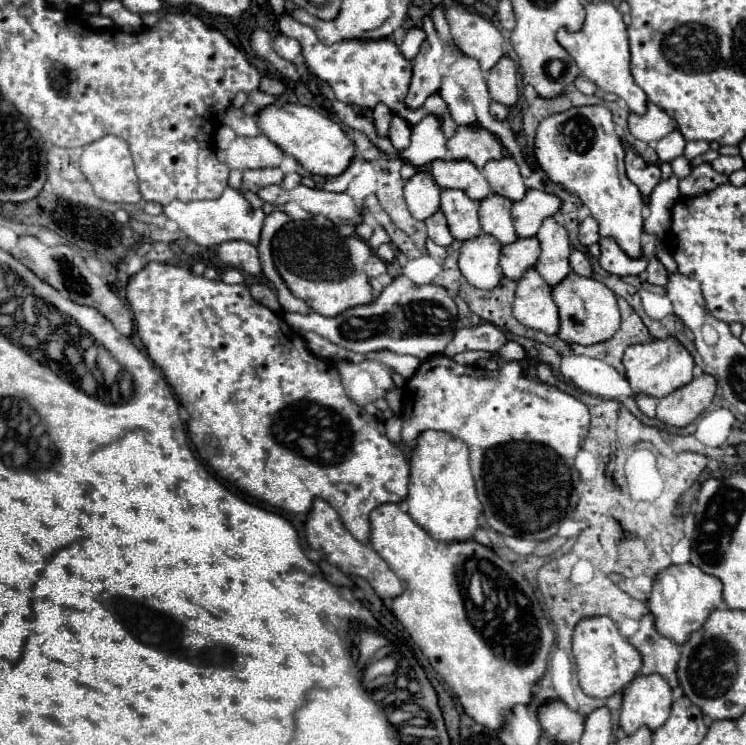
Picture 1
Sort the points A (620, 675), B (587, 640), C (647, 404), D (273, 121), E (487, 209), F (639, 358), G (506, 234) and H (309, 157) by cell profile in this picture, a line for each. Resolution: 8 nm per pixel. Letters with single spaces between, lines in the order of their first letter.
A B
C
D H
E G
F

